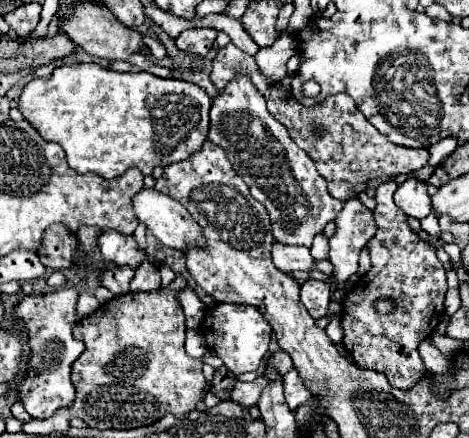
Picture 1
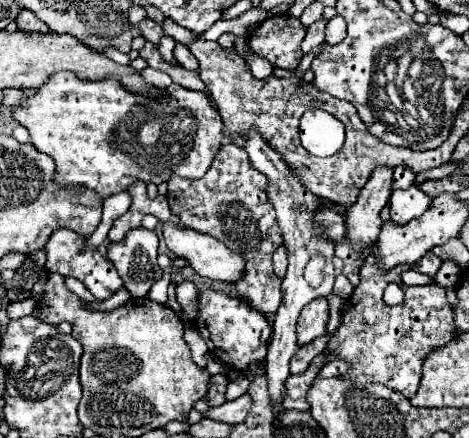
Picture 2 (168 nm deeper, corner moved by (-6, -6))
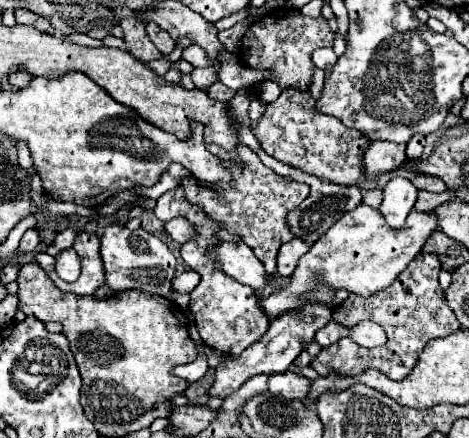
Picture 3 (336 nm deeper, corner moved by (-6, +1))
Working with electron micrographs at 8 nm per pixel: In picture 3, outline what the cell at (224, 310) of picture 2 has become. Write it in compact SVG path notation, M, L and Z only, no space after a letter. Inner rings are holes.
M181 187L167 191L165 195L161 195L157 199L157 207L153 209L155 217L163 223L175 219L175 217L183 217L187 219L193 229L195 235L191 237L191 241L181 245L181 257L185 261L185 265L193 271L197 271L201 275L199 285L191 291L191 303L189 303L189 311L195 315L195 323L199 329L199 335L203 337L205 345L209 345L215 351L221 353L231 353L231 355L239 355L243 349L247 349L251 343L259 341L263 337L263 333L269 327L269 319L263 315L263 311L257 305L257 297L253 289L247 289L245 285L237 283L235 279L227 277L223 273L223 269L217 265L215 259L207 257L207 251L215 245L219 245L219 237L217 231L223 227L217 219L207 217L207 213L197 207L191 205L185 197L185 191Z

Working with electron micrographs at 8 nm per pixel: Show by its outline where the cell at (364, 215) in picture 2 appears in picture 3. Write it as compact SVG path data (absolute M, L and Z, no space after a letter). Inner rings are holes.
M371 141L365 149L363 163L365 163L365 177L371 183L377 183L379 175L395 171L401 163L407 161L405 157L405 143L393 143L393 141Z

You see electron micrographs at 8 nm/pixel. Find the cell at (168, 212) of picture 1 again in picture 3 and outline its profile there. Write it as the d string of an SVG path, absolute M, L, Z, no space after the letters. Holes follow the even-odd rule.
M221 243L209 253L221 263L223 271L235 281L249 285L251 289L263 289L269 283L269 275L263 263L253 255L245 243Z

